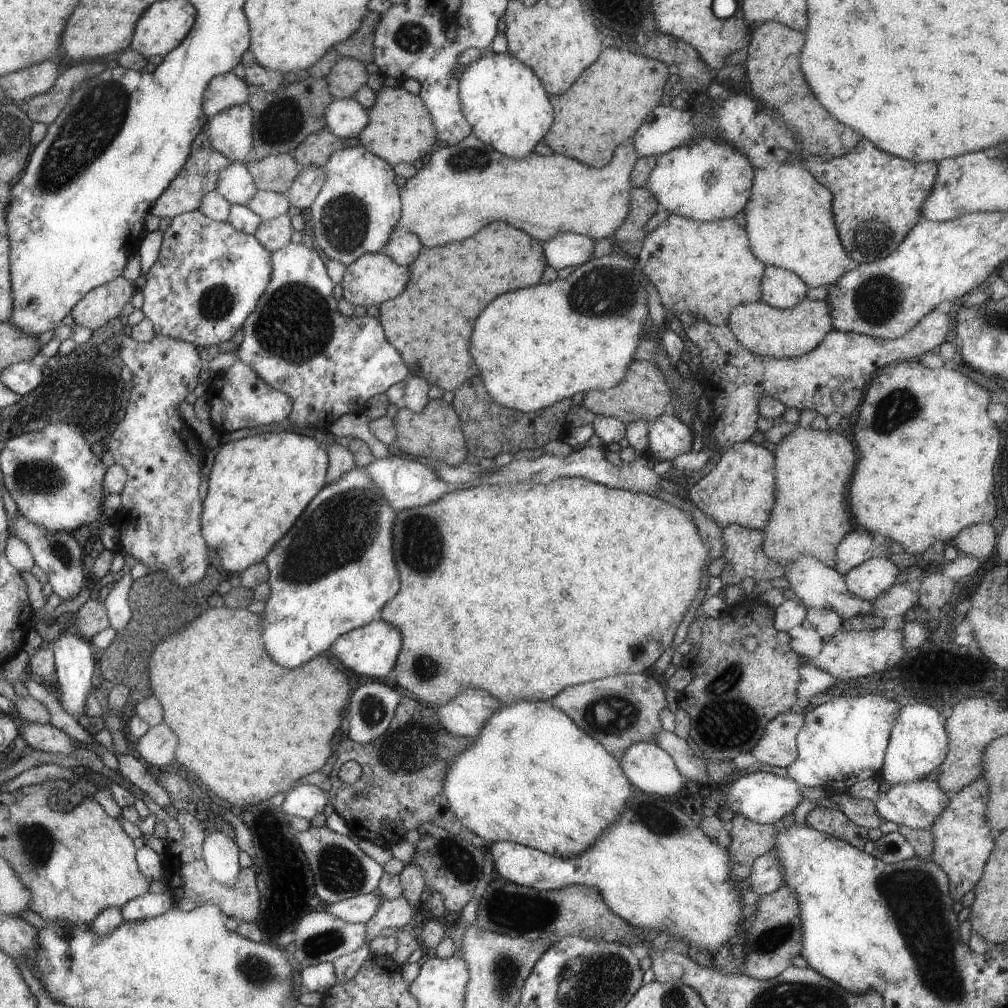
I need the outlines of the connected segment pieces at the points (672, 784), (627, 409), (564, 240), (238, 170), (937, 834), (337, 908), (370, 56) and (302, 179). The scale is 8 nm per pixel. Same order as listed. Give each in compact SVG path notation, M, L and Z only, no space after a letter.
M656 743L633 744L620 763L630 782L648 794L674 796L684 788L686 778L675 760Z
M652 360L634 361L618 386L606 390L588 391L585 393L582 405L596 415L618 417L628 426L634 420L640 419L654 422L658 417L668 413L672 394L670 384L658 368L658 364L654 364Z
M562 233L544 244L550 266L558 271L580 266L592 259L595 241L584 235Z
M234 162L219 175L216 192L220 193L231 205L247 205L256 195L256 186L242 163Z
M984 778L976 779L968 787L951 794L946 811L935 821L930 832L934 835L934 852L930 860L940 865L949 876L950 892L954 900L961 900L968 891L974 889L995 850L994 838L990 836L986 820L987 803L990 796L990 784Z
M369 892L337 903L328 903L326 910L349 923L366 923L376 914L384 900L380 895Z
M367 11L361 24L361 28L350 38L334 46L341 58L353 58L363 63L370 63L374 60L374 34L381 20L382 14Z
M308 165L300 169L292 187L286 192L292 212L306 214L325 183L323 167Z

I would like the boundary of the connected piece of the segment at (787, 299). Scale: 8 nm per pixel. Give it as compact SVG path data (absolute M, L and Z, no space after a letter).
M765 265L765 276L762 282L762 300L777 309L796 307L806 299L809 285L797 273Z

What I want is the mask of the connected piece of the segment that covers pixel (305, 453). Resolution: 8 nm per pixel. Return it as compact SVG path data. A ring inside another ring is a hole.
M266 431L218 448L209 476L201 531L210 551L217 554L220 568L226 576L238 575L254 563L266 560L272 547L285 536L312 498L325 487L328 467L329 454L316 442L316 438L296 432Z

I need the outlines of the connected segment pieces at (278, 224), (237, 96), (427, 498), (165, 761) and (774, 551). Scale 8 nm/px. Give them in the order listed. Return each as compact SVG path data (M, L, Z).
M284 213L273 219L263 219L260 226L256 229L254 236L271 253L287 247L290 243L290 237L295 231L290 223L291 213Z
M233 70L217 75L209 83L204 98L204 109L211 117L230 107L248 104L251 96L250 84Z
M393 454L386 459L378 459L376 462L374 460L366 467L366 470L382 489L388 504L394 510L398 508L398 512L404 508L423 507L428 503L442 499L447 493L457 489L457 485L442 480L429 465Z
M164 722L151 726L140 739L132 744L132 751L138 752L151 766L168 767L175 759L178 742L176 733Z
M799 423L799 427L789 436L785 436L774 450L775 464L775 506L771 513L769 524L764 528L765 539L763 551L768 558L786 565L808 553L814 555L820 562L830 568L836 567L836 546L843 542L842 538L850 532L850 512L846 502L846 486L850 482L856 452L848 438L836 434L832 428L828 430L813 429L806 423Z

